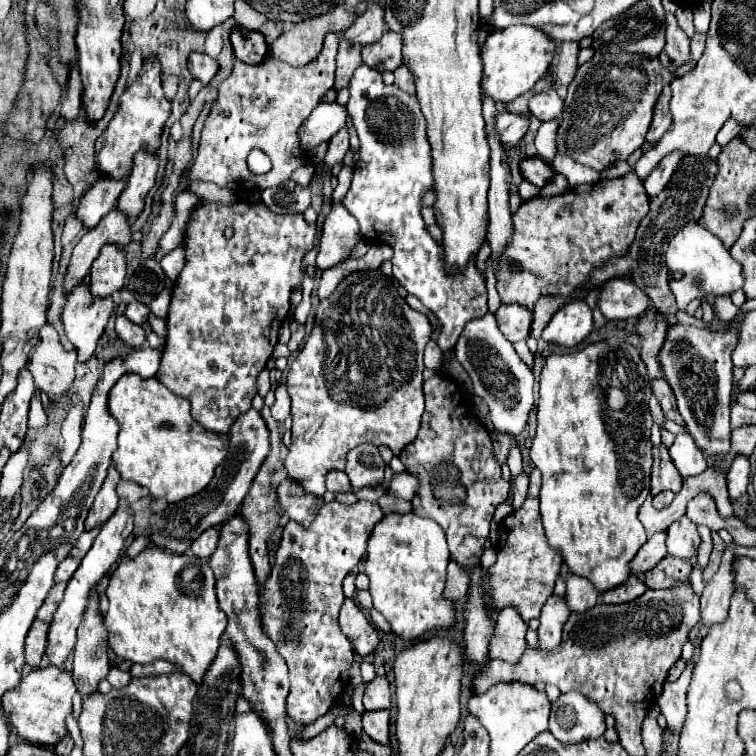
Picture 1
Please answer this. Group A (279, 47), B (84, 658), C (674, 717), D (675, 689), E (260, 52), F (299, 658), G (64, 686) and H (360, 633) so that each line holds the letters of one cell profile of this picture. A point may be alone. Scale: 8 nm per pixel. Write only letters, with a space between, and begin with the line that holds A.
A
B
C D
E
F
G
H

